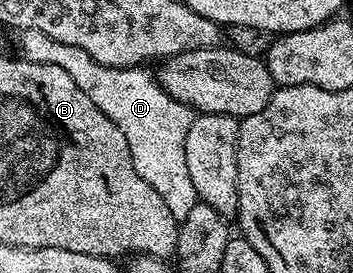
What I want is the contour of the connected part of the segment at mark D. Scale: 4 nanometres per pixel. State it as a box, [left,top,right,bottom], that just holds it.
[100,67,199,223]

